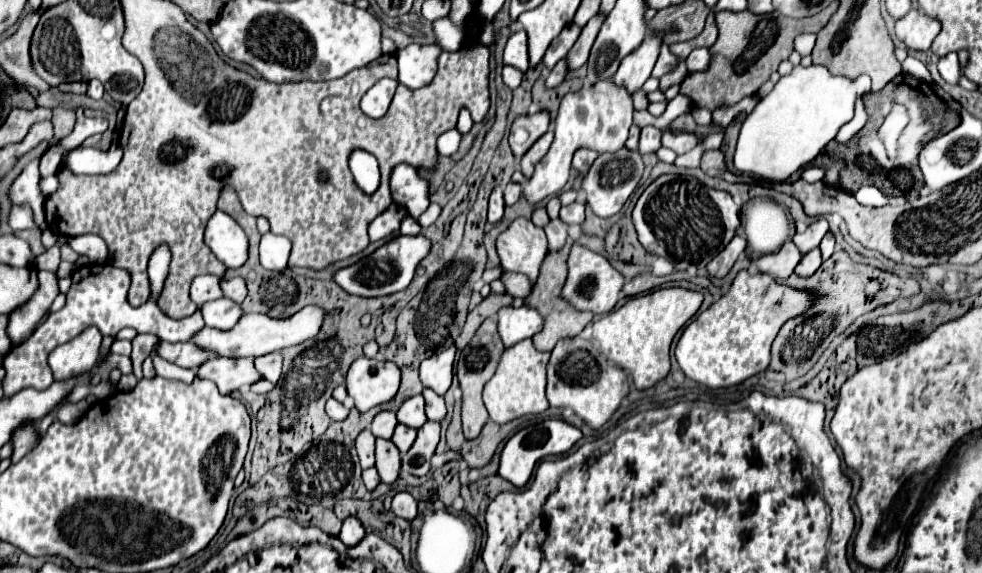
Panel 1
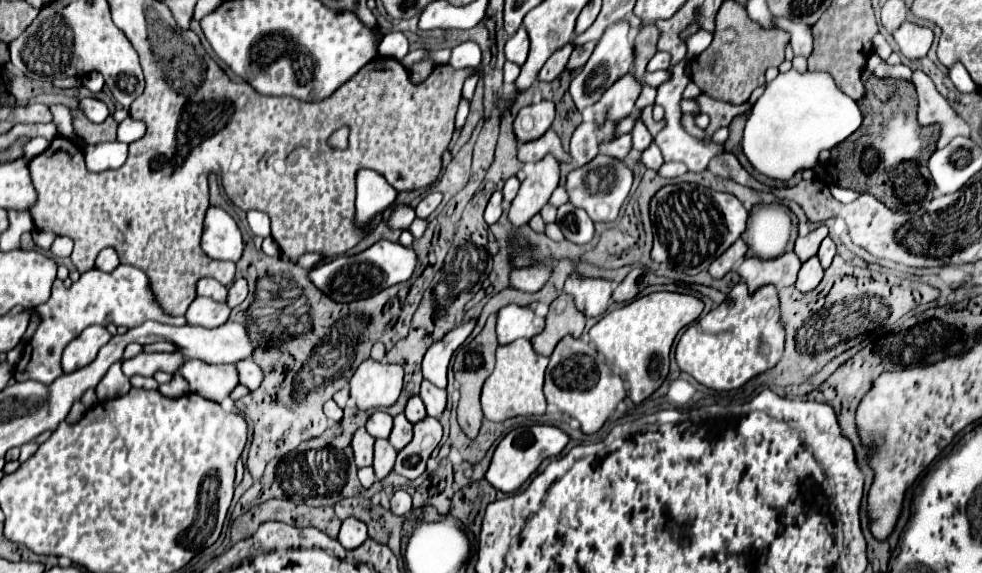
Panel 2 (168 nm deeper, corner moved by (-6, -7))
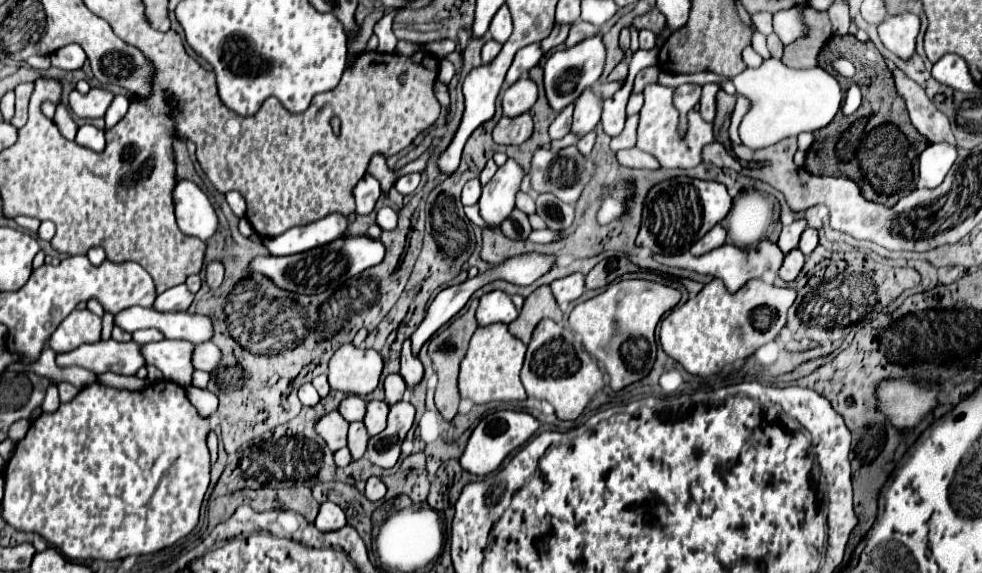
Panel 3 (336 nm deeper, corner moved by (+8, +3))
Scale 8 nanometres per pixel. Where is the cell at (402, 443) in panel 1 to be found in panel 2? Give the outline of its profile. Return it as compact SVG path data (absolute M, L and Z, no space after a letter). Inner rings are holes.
M397 415L395 417L395 425L393 425L393 431L391 431L391 437L389 437L389 443L399 451L403 447L407 447L407 443L411 443L411 429L413 425L405 419L405 415Z

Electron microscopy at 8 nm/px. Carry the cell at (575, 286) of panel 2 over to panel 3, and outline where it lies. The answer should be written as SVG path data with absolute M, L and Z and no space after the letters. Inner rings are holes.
M573 273L573 275L567 275L563 279L557 279L551 283L551 291L563 309L563 303L571 303L585 293L585 275Z

